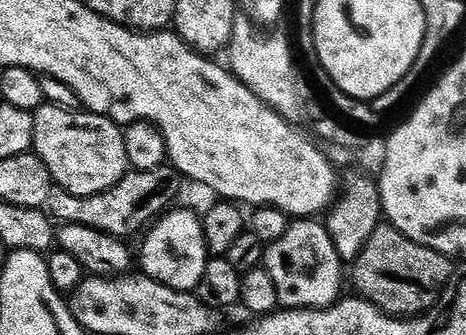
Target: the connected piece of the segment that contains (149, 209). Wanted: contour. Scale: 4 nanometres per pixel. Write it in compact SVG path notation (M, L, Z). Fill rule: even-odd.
M164 163L156 166L156 170L127 171L120 183L95 196L74 196L54 186L50 189L48 212L55 221L64 224L92 226L92 230L100 230L109 236L130 238L141 224L149 225L175 203L173 200L178 196L178 180L178 169Z

